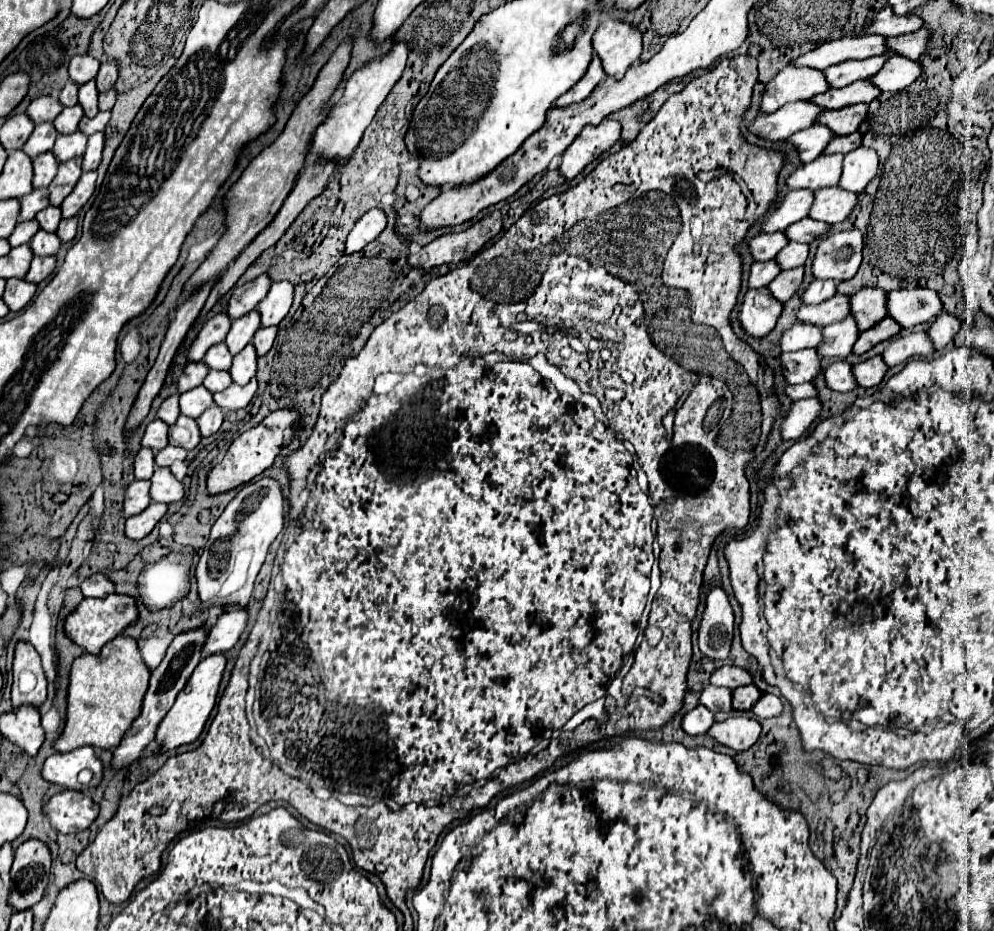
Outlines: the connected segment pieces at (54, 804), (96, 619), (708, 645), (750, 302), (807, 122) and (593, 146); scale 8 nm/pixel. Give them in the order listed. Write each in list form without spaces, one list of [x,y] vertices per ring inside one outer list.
[[[80,791],[56,793],[44,803],[42,811],[50,819],[52,829],[64,835],[88,829],[98,817],[98,805]]]
[[[112,593],[106,599],[82,599],[80,605],[66,617],[64,633],[86,653],[98,655],[100,649],[108,641],[112,641],[116,635],[120,635],[124,631],[124,627],[128,627],[132,621],[136,621],[136,617],[138,617],[138,609],[136,609],[136,603],[132,597]]]
[[[714,587],[706,597],[706,607],[698,627],[698,647],[710,659],[726,659],[732,645],[734,613],[722,587]]]
[[[762,287],[746,291],[738,311],[738,321],[746,335],[762,339],[774,329],[780,313],[782,313],[782,303],[778,303],[770,295],[770,291]]]
[[[810,101],[786,103],[784,107],[780,107],[770,115],[758,115],[748,125],[748,131],[768,141],[784,141],[796,131],[812,127],[820,113],[822,107],[814,107],[814,103]]]
[[[604,119],[596,127],[584,127],[574,143],[562,153],[558,173],[568,181],[574,179],[588,163],[598,159],[620,139],[620,131],[620,125],[610,119]]]

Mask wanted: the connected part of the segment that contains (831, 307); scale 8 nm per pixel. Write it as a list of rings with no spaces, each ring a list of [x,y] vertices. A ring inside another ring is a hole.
[[[834,295],[818,305],[800,305],[796,313],[798,323],[808,323],[816,327],[826,327],[830,323],[846,319],[850,313],[850,303],[846,295]]]

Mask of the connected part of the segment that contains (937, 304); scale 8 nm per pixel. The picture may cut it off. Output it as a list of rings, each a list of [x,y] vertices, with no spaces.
[[[898,289],[886,295],[886,315],[902,329],[926,323],[942,313],[942,301],[930,289]]]

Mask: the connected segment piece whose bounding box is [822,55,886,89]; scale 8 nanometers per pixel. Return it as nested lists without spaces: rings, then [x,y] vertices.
[[[870,57],[870,59],[862,59],[862,61],[844,61],[844,63],[838,63],[834,67],[828,67],[824,69],[822,73],[826,75],[826,83],[830,83],[830,87],[838,89],[838,87],[844,87],[844,85],[850,85],[854,81],[860,81],[860,79],[870,79],[872,75],[876,75],[882,65],[884,65],[884,57]]]

